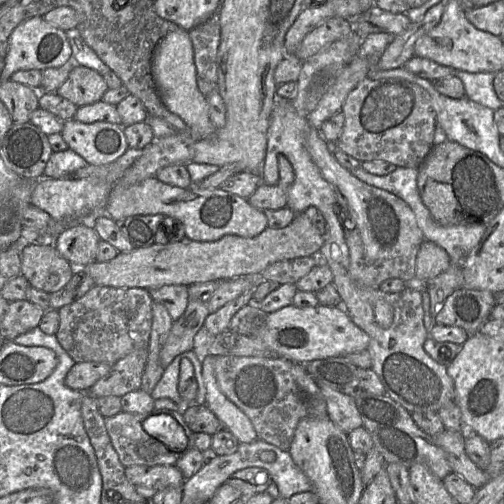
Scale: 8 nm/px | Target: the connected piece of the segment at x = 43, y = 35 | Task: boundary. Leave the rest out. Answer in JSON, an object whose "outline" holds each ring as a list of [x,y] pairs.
{"outline":[[[33,17],[16,27],[10,36],[1,82],[10,81],[11,76],[19,70],[44,71],[48,68],[59,68],[69,61],[72,61],[72,48],[65,31],[48,24],[43,17]]]}

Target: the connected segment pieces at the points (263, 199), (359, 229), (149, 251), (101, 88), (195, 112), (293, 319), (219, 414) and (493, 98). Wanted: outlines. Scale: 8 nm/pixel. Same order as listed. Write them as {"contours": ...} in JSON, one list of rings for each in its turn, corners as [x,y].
{"contours":[[[[279,155],[279,180],[276,185],[260,183],[254,193],[247,199],[248,203],[256,209],[278,210],[287,206],[287,195],[294,182],[294,171],[288,159]]],[[[312,128],[308,135],[308,152],[319,168],[323,178],[335,191],[337,202],[341,209],[346,243],[350,257],[351,278],[360,286],[378,289],[387,279],[398,278],[407,283],[415,277],[416,259],[421,245],[425,240],[418,226],[414,212],[409,205],[398,196],[362,182],[351,172],[340,165],[335,159],[334,143],[328,143],[320,129]]],[[[304,212],[296,213],[286,227],[267,227],[253,238],[226,235],[217,241],[199,242],[184,237],[168,244],[153,243],[148,247],[135,248],[129,252],[119,252],[106,262],[94,261],[79,269],[90,275],[95,285],[114,288],[157,289],[165,285],[184,285],[223,281],[239,276],[259,276],[269,265],[312,256],[324,244],[324,235],[311,223]]],[[[75,64],[68,78],[57,89],[56,94],[69,100],[77,107],[82,107],[102,101],[108,89],[101,74]]],[[[178,29],[168,33],[154,50],[151,65],[152,76],[165,107],[179,116],[190,130],[196,130],[201,139],[213,135],[217,128],[211,122],[206,97],[197,86],[194,53],[189,32]]],[[[293,304],[267,314],[262,341],[278,356],[296,363],[345,356],[368,348],[369,335],[360,329],[343,307],[298,308]]],[[[214,356],[202,359],[202,377],[206,387],[205,405],[214,413],[223,427],[230,431],[240,443],[252,443],[258,435],[247,415],[230,401],[219,389],[214,373]]],[[[455,70],[455,75],[463,83],[466,98],[494,111],[503,106],[493,88],[495,73]]]]}

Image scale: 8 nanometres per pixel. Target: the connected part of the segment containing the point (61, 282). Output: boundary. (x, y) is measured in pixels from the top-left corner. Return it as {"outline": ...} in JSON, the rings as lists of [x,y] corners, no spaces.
{"outline":[[[51,241],[22,245],[20,274],[30,286],[38,290],[48,294],[57,292],[69,282],[75,270],[76,268],[58,253]]]}

